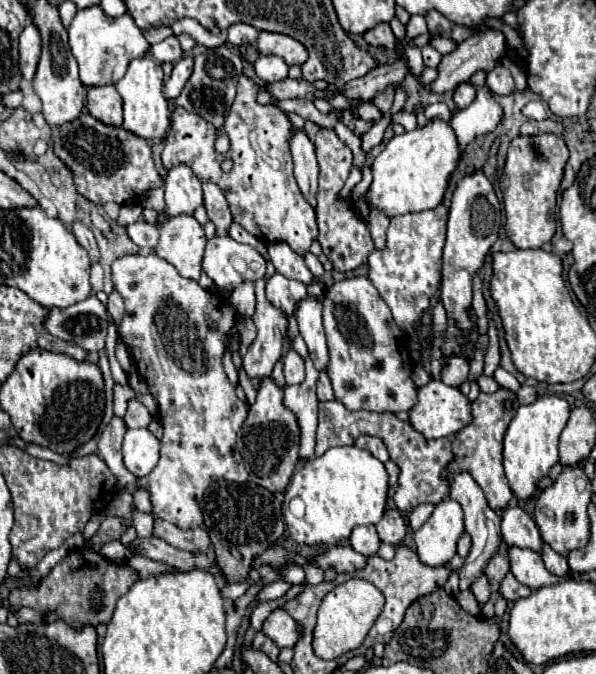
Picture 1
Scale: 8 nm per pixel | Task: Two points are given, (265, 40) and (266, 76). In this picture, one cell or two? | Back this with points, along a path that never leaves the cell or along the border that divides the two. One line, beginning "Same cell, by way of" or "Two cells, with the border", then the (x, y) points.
Two cells, with the border (261, 55), (279, 56), (282, 60), (284, 60), (286, 64), (288, 64), (289, 67)

